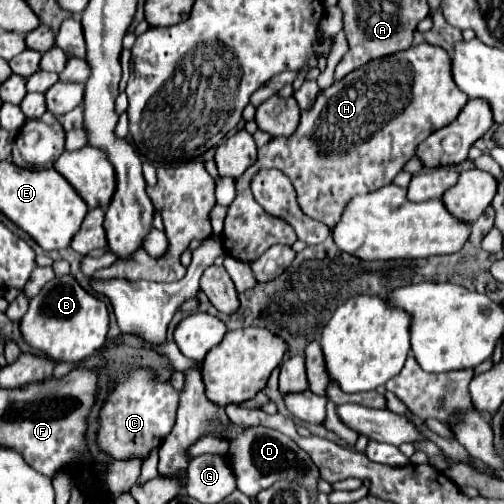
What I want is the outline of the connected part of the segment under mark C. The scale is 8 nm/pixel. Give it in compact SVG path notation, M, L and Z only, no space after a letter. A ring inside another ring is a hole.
M136 370L132 376L124 376L112 384L112 392L100 414L98 442L102 450L112 454L116 460L142 456L158 446L172 430L178 408L178 392L170 384L154 382L154 376L146 370Z

